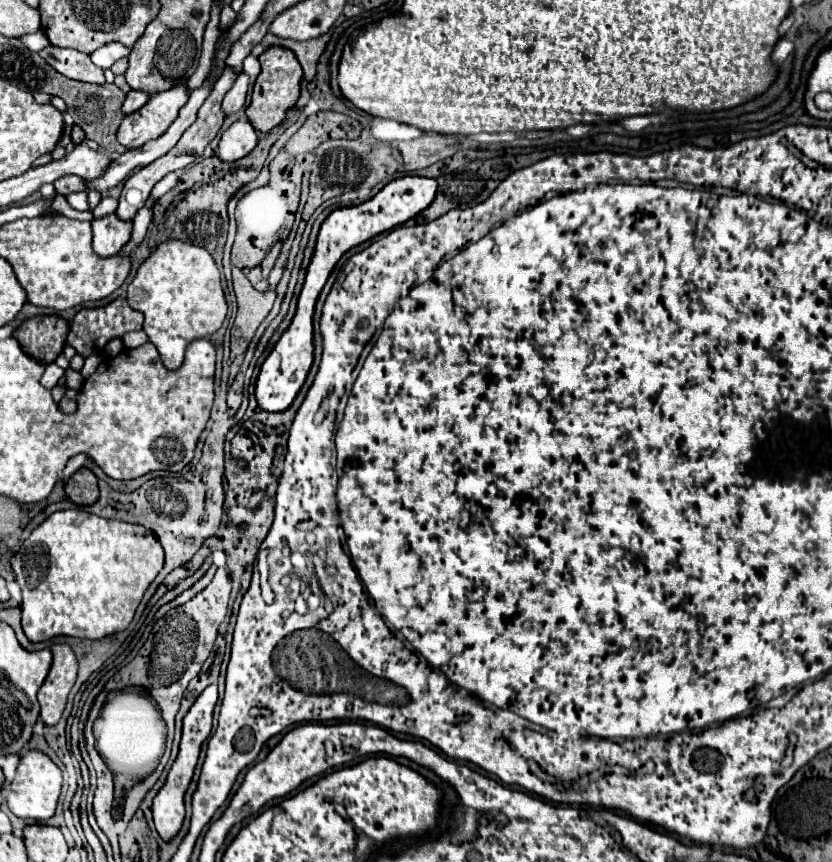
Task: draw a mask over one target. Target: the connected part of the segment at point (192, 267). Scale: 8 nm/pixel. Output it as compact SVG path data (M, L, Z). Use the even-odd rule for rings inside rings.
M164 241L140 265L136 279L128 285L128 305L144 315L144 333L156 345L166 369L174 371L184 361L188 343L210 337L226 319L226 299L220 271L212 255L198 245L184 241Z

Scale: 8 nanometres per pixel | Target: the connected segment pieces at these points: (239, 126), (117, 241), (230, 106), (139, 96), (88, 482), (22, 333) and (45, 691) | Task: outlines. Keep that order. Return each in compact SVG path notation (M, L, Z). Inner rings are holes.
M236 121L222 133L216 155L226 163L234 163L240 161L240 157L250 155L256 143L258 143L258 133L254 131L254 127L248 121Z
M106 215L100 219L92 221L92 229L94 229L94 251L100 257L110 257L116 255L128 241L132 235L132 221L122 221L118 219L118 215Z
M240 73L236 83L232 85L232 89L226 93L224 97L224 103L222 103L222 109L226 111L226 115L230 113L236 113L244 107L244 101L246 101L246 91L248 91L248 75L246 73Z
M130 91L130 93L126 95L126 101L124 101L124 105L122 105L122 111L124 111L126 115L128 115L128 113L134 113L134 111L138 111L148 99L150 99L150 95L144 93L144 91Z
M82 467L64 483L64 491L72 503L92 505L98 499L98 479L90 469Z
M36 315L18 325L12 337L18 339L22 351L42 365L54 363L66 345L70 325L58 315Z
M54 645L52 655L54 655L52 669L38 691L38 701L42 707L40 719L46 725L56 725L60 721L68 693L76 683L76 673L78 673L76 655L68 645Z

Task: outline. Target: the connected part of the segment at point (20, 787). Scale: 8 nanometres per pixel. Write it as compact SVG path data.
M28 751L16 769L14 781L10 783L8 807L16 817L46 821L56 811L60 787L62 787L62 771L52 763L52 759L42 751Z

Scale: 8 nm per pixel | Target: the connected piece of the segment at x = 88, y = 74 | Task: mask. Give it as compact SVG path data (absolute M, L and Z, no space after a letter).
M48 45L46 49L40 51L40 55L46 63L50 63L58 73L66 75L68 79L98 83L98 85L106 83L104 71L90 61L90 55L84 55L76 49L58 49Z

